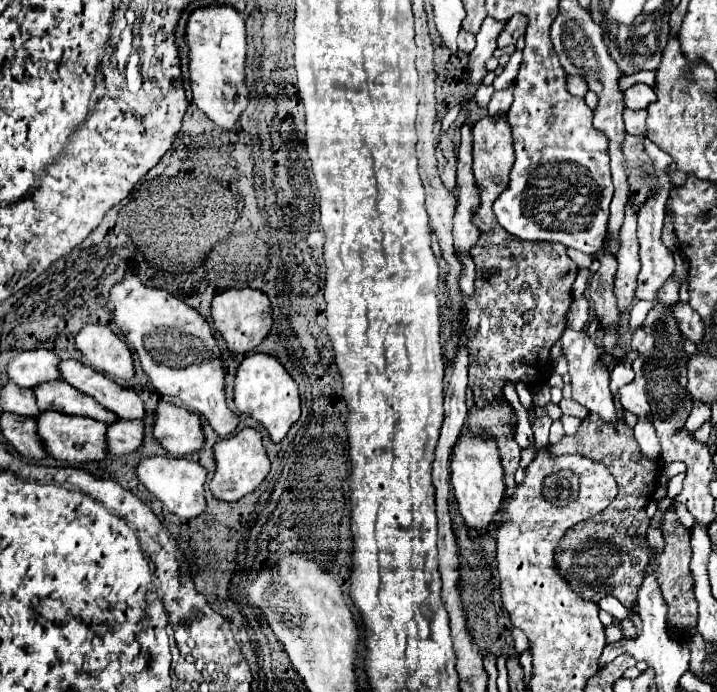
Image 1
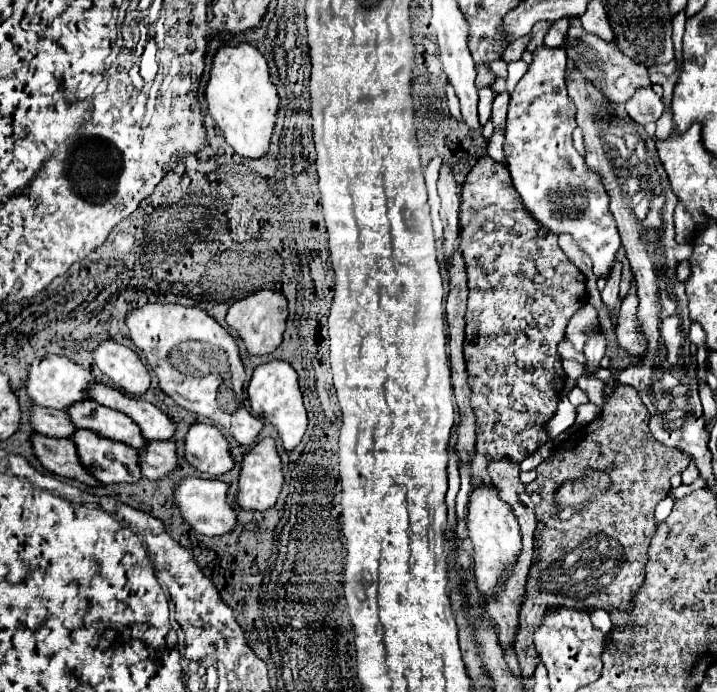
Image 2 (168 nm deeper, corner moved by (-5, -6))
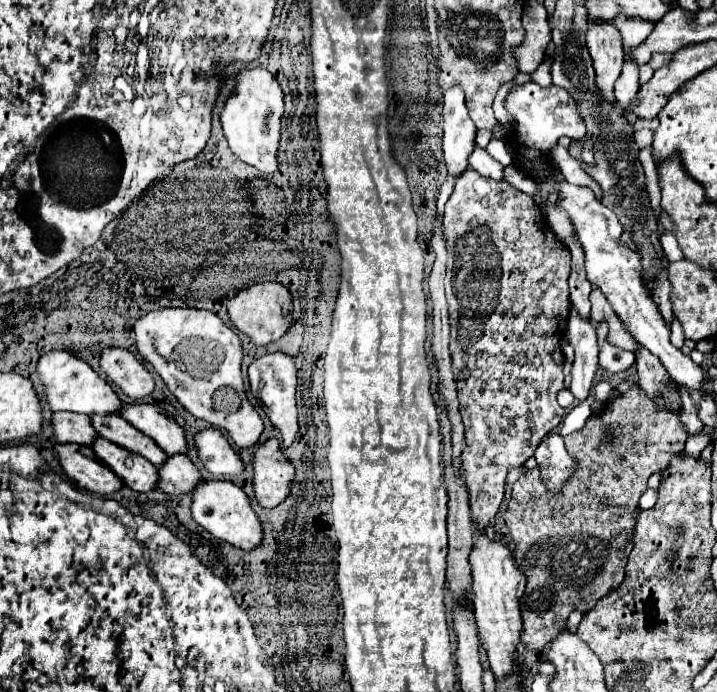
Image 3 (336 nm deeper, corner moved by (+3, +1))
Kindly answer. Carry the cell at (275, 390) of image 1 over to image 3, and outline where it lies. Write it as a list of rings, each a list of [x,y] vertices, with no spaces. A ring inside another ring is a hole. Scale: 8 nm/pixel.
[[[270,353],[256,359],[248,367],[250,391],[256,399],[262,401],[266,415],[270,417],[272,425],[282,433],[282,447],[290,447],[296,433],[298,433],[298,409],[296,409],[296,367],[292,357],[284,353]]]

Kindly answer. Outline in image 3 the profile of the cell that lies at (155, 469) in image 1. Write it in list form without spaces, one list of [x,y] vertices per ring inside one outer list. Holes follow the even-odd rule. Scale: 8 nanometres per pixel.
[[[212,479],[212,481],[202,481],[194,487],[192,491],[192,519],[204,527],[208,533],[212,533],[216,539],[228,541],[240,549],[254,549],[262,541],[262,527],[256,517],[256,513],[250,507],[250,501],[246,493],[234,485],[232,481],[222,481],[222,479]]]

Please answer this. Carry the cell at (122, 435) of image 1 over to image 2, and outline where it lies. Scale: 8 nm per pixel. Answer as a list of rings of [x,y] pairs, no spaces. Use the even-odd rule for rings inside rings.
[[[172,440],[166,442],[148,442],[148,446],[140,452],[140,466],[142,474],[148,480],[162,480],[170,472],[178,468],[176,446]]]

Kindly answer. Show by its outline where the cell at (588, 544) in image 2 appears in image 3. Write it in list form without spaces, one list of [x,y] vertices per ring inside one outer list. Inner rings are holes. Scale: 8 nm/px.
[[[630,389],[624,395],[612,399],[600,413],[590,415],[580,431],[564,437],[566,449],[576,461],[576,469],[572,477],[566,479],[560,493],[548,491],[538,467],[530,469],[514,483],[504,519],[512,537],[514,559],[528,577],[526,593],[520,601],[522,643],[528,649],[542,651],[552,641],[554,633],[566,625],[566,619],[572,611],[578,609],[588,613],[598,599],[618,589],[626,577],[626,559],[632,549],[632,535],[640,515],[638,501],[648,489],[648,477],[654,471],[668,467],[672,457],[684,451],[686,439],[688,433],[682,429],[682,425],[678,425],[678,417],[668,411],[654,409],[640,389]]]

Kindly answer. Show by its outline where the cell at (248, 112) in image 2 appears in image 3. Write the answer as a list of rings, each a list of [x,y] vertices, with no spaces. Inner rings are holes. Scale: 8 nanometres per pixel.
[[[264,67],[244,69],[236,75],[236,89],[226,99],[220,123],[232,153],[248,165],[254,165],[262,173],[274,173],[278,169],[276,151],[280,141],[280,117],[284,113],[284,93],[274,75]]]

